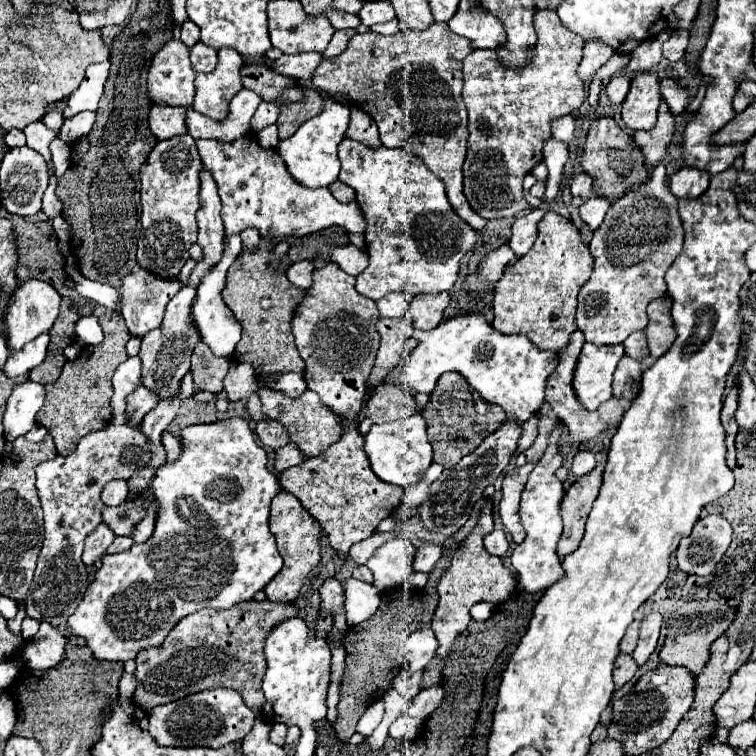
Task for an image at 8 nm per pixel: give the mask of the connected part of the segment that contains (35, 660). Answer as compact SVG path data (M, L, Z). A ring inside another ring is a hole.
M41 622L41 628L35 634L35 640L31 638L27 642L23 658L33 670L49 670L63 660L65 642L67 638L55 626Z

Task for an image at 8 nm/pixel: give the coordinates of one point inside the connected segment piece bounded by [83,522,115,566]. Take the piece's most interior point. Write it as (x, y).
(96, 544)

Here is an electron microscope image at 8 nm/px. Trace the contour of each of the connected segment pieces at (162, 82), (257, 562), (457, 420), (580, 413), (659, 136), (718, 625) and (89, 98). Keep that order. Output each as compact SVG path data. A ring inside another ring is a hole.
M181 40L167 42L153 58L149 68L149 96L155 102L169 106L193 104L195 72L189 62L189 48Z
M227 418L227 420L219 420L213 424L197 424L197 426L187 426L181 430L181 456L175 462L167 462L163 464L153 482L151 482L151 492L155 494L155 500L159 504L159 512L157 512L157 520L155 520L155 532L153 536L143 542L143 544L133 544L129 550L119 552L119 554L111 554L103 558L103 566L95 572L95 580L89 586L89 590L85 592L85 600L77 606L77 610L69 616L69 628L73 630L75 636L83 636L87 640L87 646L93 650L93 654L99 660L111 660L111 662L127 662L133 660L137 656L137 652L141 648L147 646L159 646L167 634L171 632L171 628L185 616L201 610L201 608L219 608L219 610L227 610L239 602L251 600L259 590L265 590L265 586L275 578L275 574L281 570L283 560L277 552L275 546L275 538L269 532L269 504L273 500L275 494L279 494L279 484L277 484L277 476L267 468L267 454L263 448L259 448L259 444L255 444L255 438L249 434L247 430L247 420L241 418Z
M459 372L443 374L429 396L429 402L423 410L423 418L427 422L429 438L463 438L463 440L431 440L433 446L433 462L441 464L443 468L455 466L463 456L471 454L483 438L487 438L499 424L505 420L505 412L499 406L485 402L479 392L469 388L467 380Z
M575 330L571 334L571 340L569 340L567 348L559 350L559 364L557 364L555 372L551 372L551 376L547 378L547 388L545 388L545 400L551 404L551 408L557 414L557 418L565 424L567 438L573 444L579 444L579 442L589 440L589 438L597 438L601 432L609 430L611 426L613 426L613 432L615 432L615 428L619 426L619 422L623 420L623 414L625 414L625 408L621 406L621 402L617 398L607 400L597 412L589 412L589 410L585 410L579 404L579 400L577 400L577 396L575 396L573 388L571 388L571 380L573 380L573 370L575 370L575 364L577 364L577 358L579 358L579 352L581 352L583 344L585 344L583 332Z
M663 102L659 106L657 126L649 132L633 132L633 140L641 148L647 164L657 166L665 158L667 146L673 138L673 132L675 132L675 120L673 120L673 114L669 112L667 102Z
M703 600L703 602L687 602L679 610L675 610L667 618L667 638L659 652L659 660L667 666L685 666L693 676L697 676L703 670L703 664L709 660L709 646L713 640L717 640L735 620L735 612L717 600ZM701 646L703 648L691 648Z
M97 62L87 68L87 76L81 86L67 98L67 106L63 110L63 118L73 118L85 110L97 110L99 98L103 94L103 86L109 74L109 62Z

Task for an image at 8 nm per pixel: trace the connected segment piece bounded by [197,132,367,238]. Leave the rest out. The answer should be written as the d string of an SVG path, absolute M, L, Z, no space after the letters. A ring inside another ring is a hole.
M255 132L239 138L231 144L221 144L215 140L197 140L197 148L203 166L213 174L219 198L223 204L221 218L225 222L225 234L239 234L243 228L257 228L261 236L281 238L281 236L305 236L319 232L329 226L343 226L351 234L365 232L365 218L357 202L339 202L329 188L309 190L295 182L287 172L283 158L277 150L265 150L257 144Z

